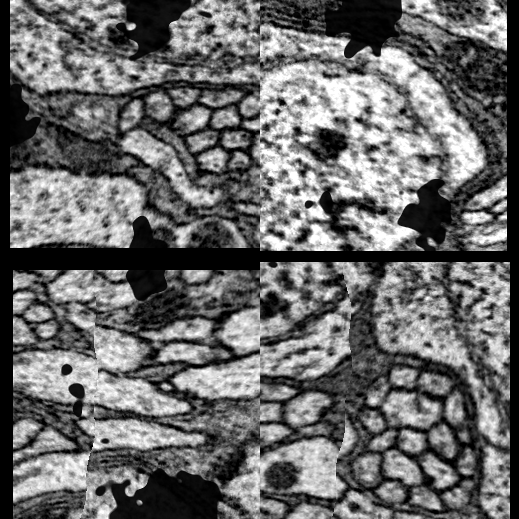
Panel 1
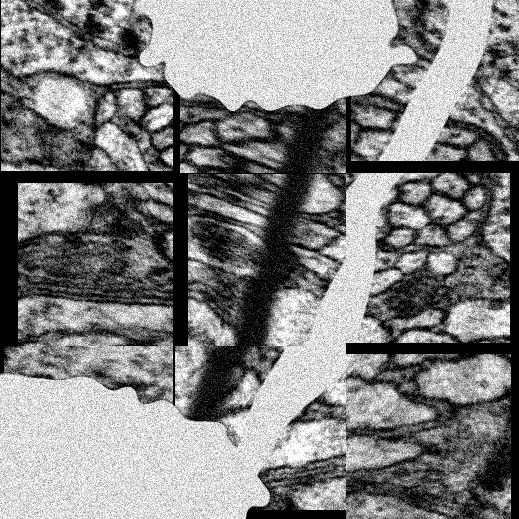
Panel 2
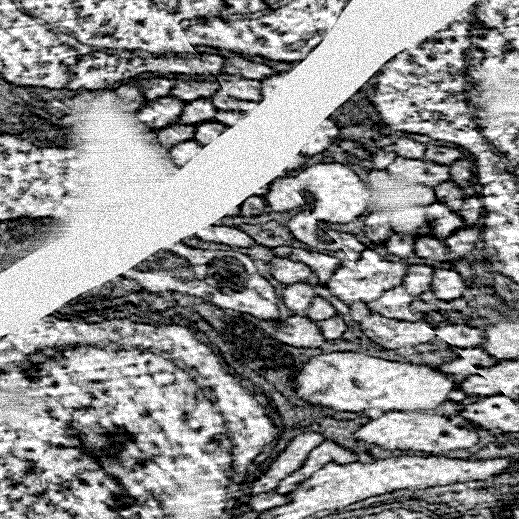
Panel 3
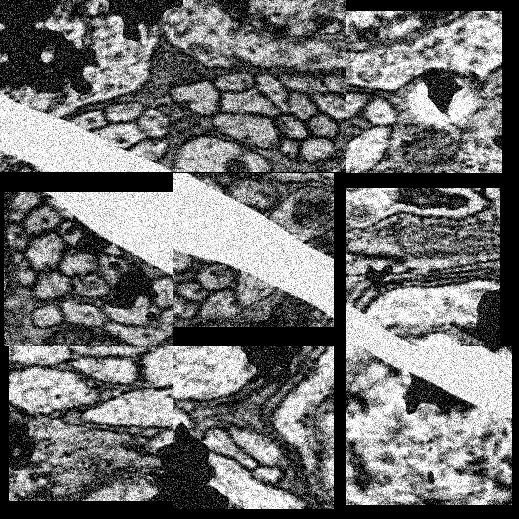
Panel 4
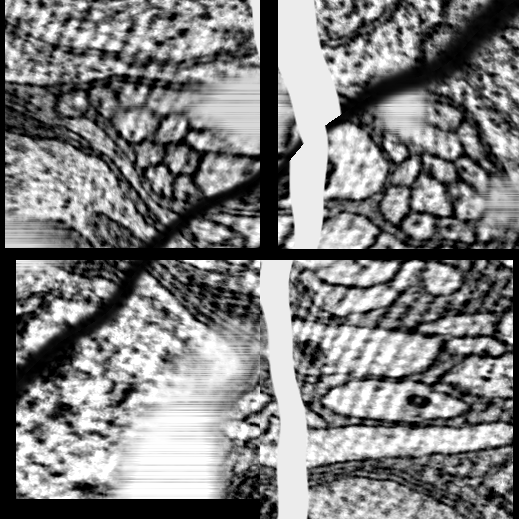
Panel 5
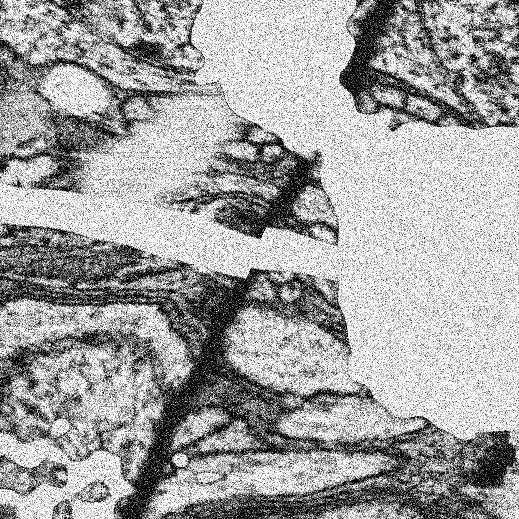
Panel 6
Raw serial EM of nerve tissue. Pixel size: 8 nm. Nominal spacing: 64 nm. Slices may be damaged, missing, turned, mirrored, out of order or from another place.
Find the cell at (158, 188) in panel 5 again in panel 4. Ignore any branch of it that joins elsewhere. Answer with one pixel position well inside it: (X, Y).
(317, 149)

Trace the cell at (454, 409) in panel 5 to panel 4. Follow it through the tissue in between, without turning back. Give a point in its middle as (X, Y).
(171, 407)

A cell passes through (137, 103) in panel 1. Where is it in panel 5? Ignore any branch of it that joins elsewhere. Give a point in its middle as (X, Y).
(72, 106)

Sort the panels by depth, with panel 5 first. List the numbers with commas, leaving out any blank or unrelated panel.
5, 3, 1, 2, 6, 4

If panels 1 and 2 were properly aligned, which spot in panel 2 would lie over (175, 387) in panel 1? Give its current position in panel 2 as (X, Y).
(425, 388)

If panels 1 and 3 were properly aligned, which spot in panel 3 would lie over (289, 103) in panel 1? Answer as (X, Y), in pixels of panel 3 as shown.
(70, 400)

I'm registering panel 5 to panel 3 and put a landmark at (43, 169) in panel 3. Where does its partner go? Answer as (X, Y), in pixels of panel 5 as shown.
(46, 167)

